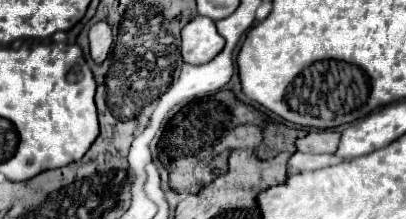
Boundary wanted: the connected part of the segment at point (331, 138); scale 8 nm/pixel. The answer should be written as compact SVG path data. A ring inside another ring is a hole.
M310 131L296 141L300 153L334 153L340 143L340 131Z

